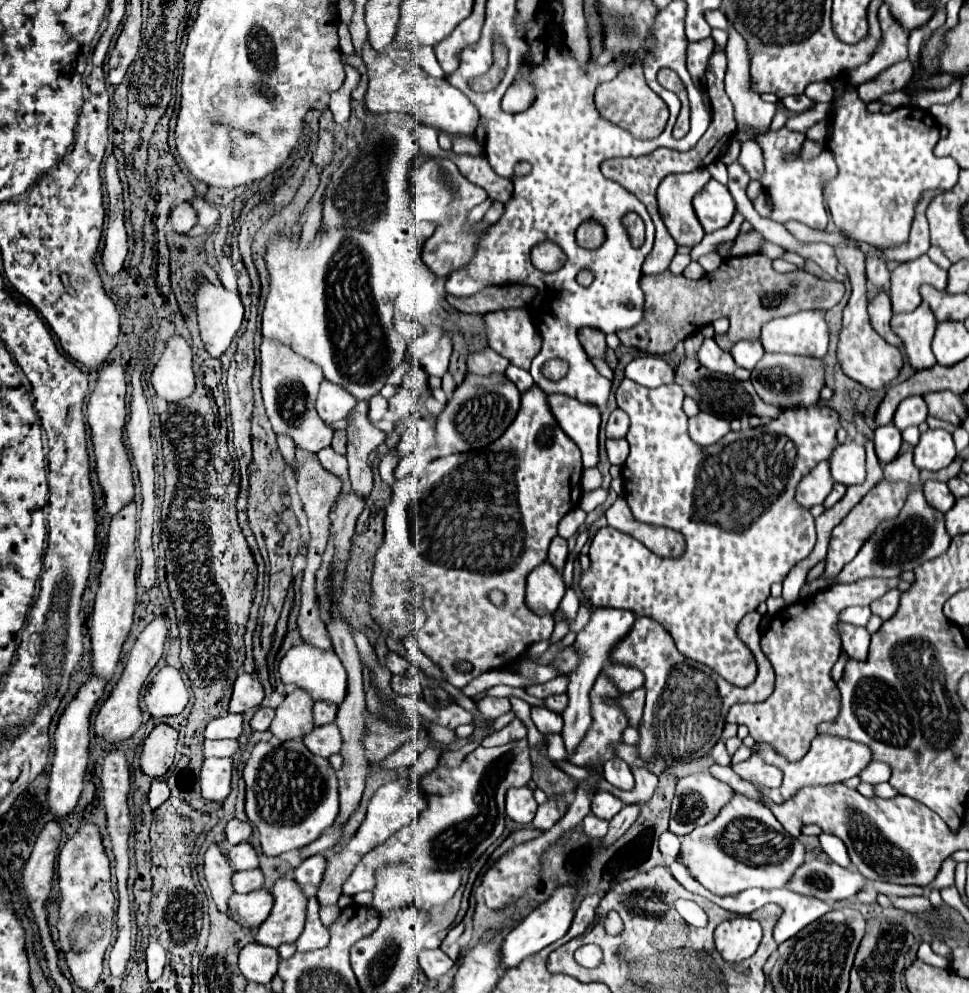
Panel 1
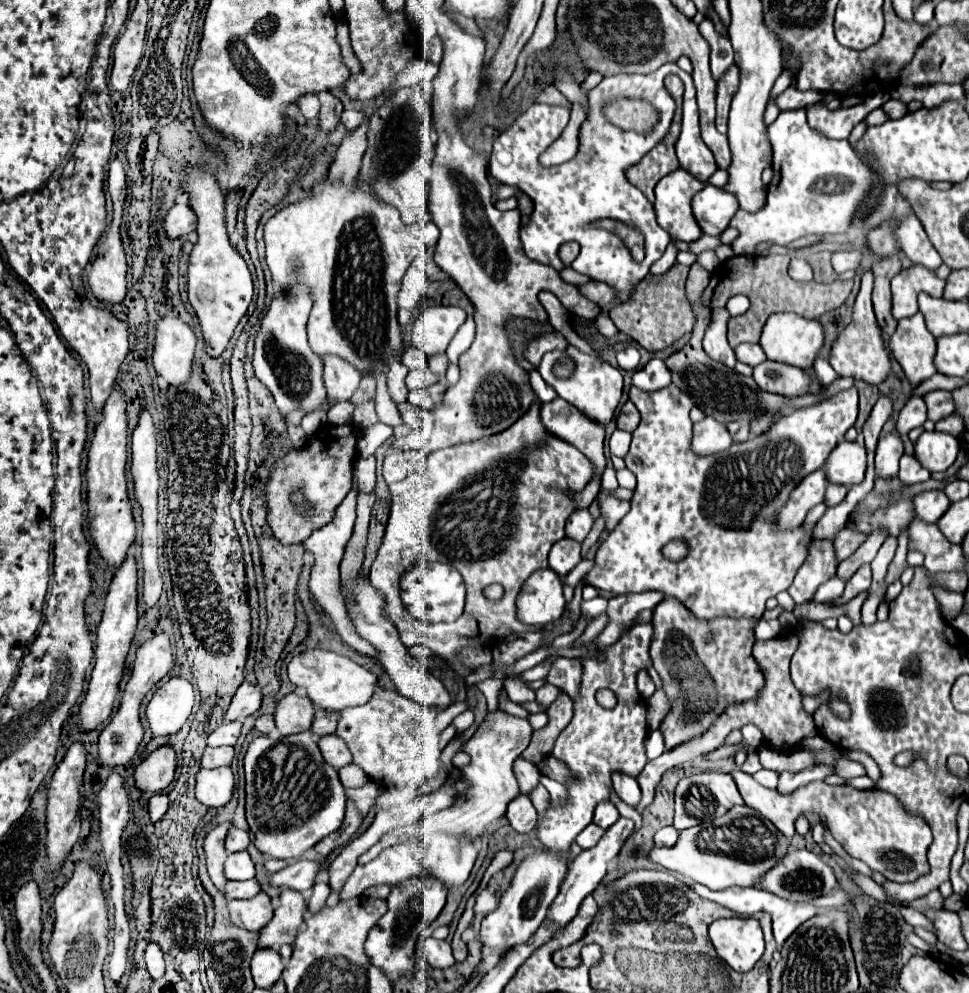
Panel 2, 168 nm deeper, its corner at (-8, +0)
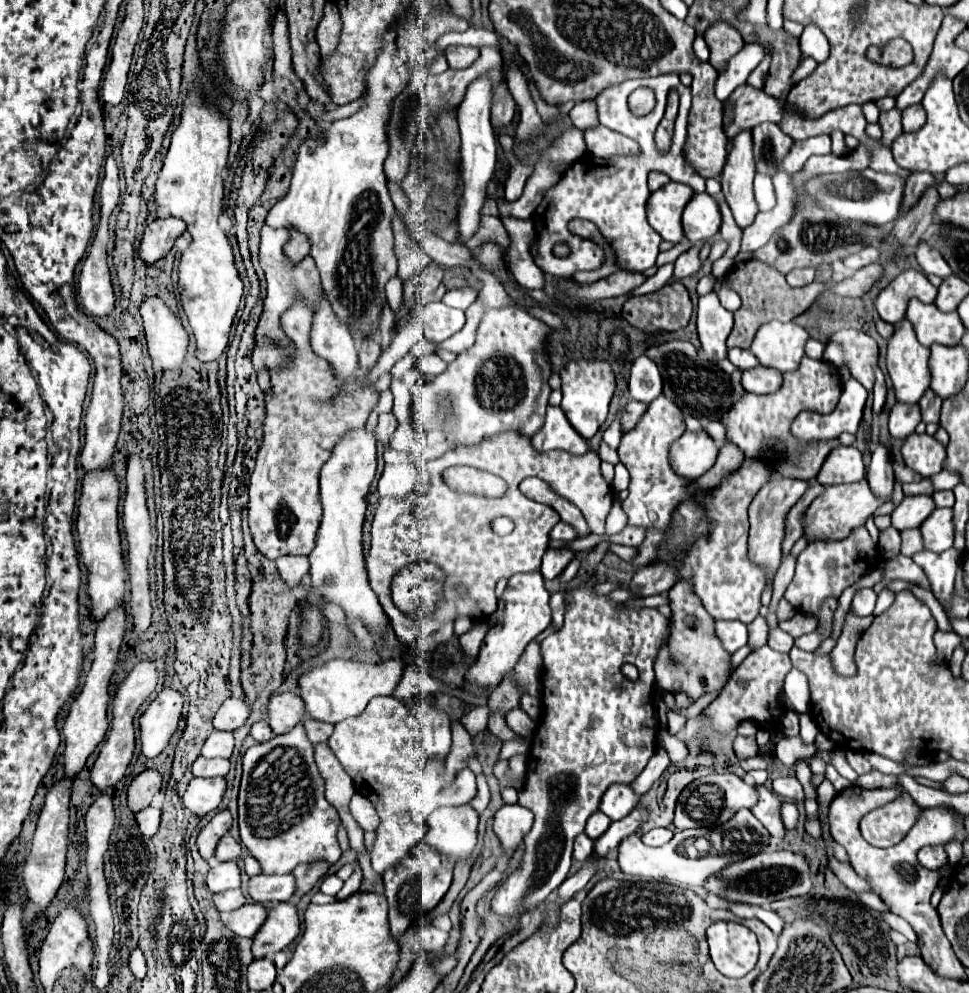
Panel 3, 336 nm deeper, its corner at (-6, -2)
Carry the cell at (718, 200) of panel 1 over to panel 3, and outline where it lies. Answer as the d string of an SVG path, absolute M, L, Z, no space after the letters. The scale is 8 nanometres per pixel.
M698 193L692 197L692 201L686 205L682 213L684 237L690 243L710 239L718 233L720 221L722 217L718 211L718 203L708 193Z

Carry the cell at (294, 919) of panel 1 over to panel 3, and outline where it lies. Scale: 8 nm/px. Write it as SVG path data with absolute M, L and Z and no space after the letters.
M278 903L268 911L266 923L254 935L252 955L254 959L262 959L270 953L282 951L288 947L300 933L300 921L296 907L290 903Z

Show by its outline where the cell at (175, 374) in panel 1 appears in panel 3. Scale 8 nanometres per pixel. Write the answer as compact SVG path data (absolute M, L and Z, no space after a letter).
M148 297L140 305L150 359L162 369L178 369L186 355L188 333L180 319L160 297Z

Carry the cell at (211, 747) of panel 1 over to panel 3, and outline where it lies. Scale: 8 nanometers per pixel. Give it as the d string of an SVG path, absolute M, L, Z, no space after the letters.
M198 757L192 765L192 775L194 777L226 777L230 769L228 759L204 759Z

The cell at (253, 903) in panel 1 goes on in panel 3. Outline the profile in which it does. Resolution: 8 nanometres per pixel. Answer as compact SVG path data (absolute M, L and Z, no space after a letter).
M250 903L250 905L242 905L236 911L220 913L220 919L234 935L238 935L238 937L254 937L256 931L266 921L266 915L268 913L260 903Z

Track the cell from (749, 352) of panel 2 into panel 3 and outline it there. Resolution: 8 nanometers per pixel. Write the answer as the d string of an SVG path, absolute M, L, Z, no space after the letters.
M728 349L728 359L732 365L736 365L738 369L750 369L758 365L758 359L752 355L752 351L746 349Z

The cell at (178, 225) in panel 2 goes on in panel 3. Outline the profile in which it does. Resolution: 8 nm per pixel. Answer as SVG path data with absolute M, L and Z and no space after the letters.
M176 217L166 219L154 219L142 237L142 243L138 247L138 255L144 265L152 265L166 257L174 245L174 241L186 231L186 223Z

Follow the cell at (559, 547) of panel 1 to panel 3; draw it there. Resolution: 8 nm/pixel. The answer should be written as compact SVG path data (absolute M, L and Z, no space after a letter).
M566 547L546 549L546 553L542 557L542 565L540 565L542 577L544 579L556 579L564 571L564 567L572 561L572 557L574 557L574 553L570 549L566 549Z

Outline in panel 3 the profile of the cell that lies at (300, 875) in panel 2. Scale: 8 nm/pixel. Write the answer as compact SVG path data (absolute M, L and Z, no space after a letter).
M256 875L248 881L248 895L256 903L282 903L294 895L292 875Z

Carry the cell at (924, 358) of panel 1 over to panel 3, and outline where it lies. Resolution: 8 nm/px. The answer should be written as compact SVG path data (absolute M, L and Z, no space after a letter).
M904 319L888 341L886 369L898 403L918 403L930 385L930 349L918 343L912 325Z

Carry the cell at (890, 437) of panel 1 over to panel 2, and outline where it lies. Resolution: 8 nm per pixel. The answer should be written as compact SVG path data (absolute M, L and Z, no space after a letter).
M884 435L876 449L876 471L880 477L890 477L898 473L898 461L904 455L904 445L898 435Z

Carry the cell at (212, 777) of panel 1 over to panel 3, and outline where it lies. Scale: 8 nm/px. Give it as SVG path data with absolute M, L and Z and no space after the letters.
M194 777L190 781L186 793L182 795L182 803L194 815L204 817L206 813L218 809L224 791L226 791L226 779L224 777L212 777L212 779Z

